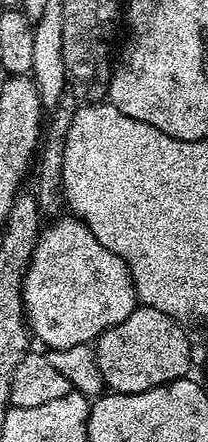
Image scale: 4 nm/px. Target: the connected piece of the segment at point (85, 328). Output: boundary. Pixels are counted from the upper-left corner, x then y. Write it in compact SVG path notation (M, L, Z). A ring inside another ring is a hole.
M56 217L47 224L39 232L39 244L33 249L27 274L23 276L23 314L27 316L30 334L34 338L36 335L51 351L64 351L82 343L94 344L101 333L125 321L135 311L135 286L127 263L117 253L109 253L79 219Z

